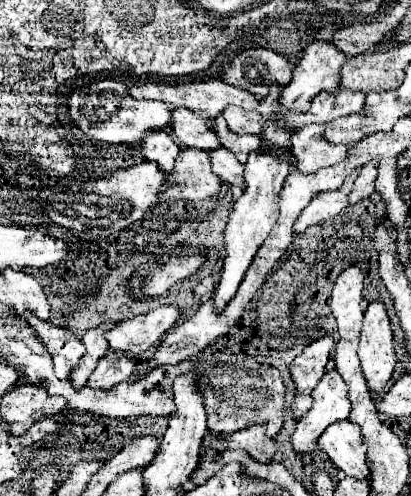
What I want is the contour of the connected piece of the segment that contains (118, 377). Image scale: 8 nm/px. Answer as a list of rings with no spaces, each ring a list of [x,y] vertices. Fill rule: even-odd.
[[[108,351],[96,365],[94,373],[88,379],[88,385],[94,389],[110,389],[122,381],[128,381],[134,373],[134,361],[124,353]]]

